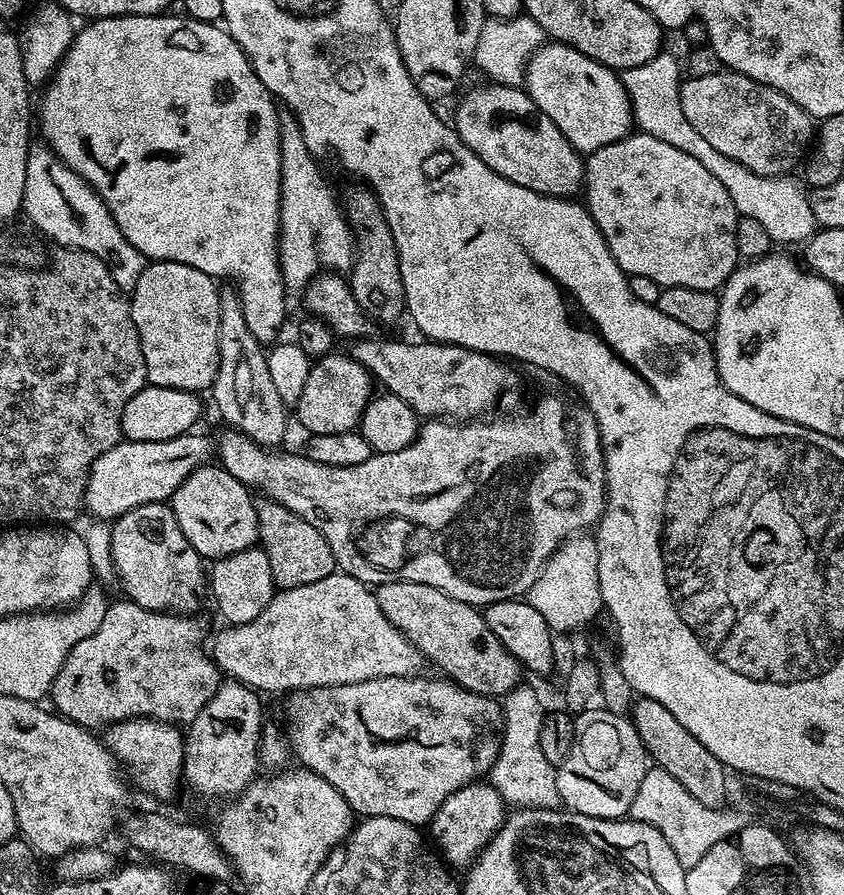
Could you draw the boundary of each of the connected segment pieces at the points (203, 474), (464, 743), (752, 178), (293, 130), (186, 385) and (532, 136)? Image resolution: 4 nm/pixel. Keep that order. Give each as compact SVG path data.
M209 462L202 465L178 490L174 490L170 507L182 534L202 558L215 562L223 556L238 554L238 550L253 547L259 541L260 527L256 500L250 489L225 468Z
M391 676L390 678L374 678L366 682L354 682L342 686L330 686L329 688L305 688L299 692L291 693L288 700L288 728L286 724L286 736L296 754L300 758L299 763L309 768L314 774L326 778L342 798L348 800L353 813L365 816L385 816L386 818L398 818L398 822L415 824L417 826L431 825L439 807L455 791L473 784L481 778L487 777L492 771L494 762L500 753L500 743L504 737L504 710L493 697L480 695L470 689L463 688L453 679L436 676Z
M667 52L657 54L650 62L625 69L620 77L630 99L633 121L637 129L685 151L692 158L697 158L702 166L706 166L706 170L710 170L710 174L714 174L714 178L718 178L718 182L722 182L722 186L726 186L726 194L730 194L730 202L734 202L737 213L741 217L758 222L772 242L777 245L799 245L817 231L812 201L807 193L804 194L803 190L790 180L792 178L787 175L756 174L740 162L719 153L698 130L695 130L681 108L681 67L679 70L677 62Z
M288 114L280 117L280 153L280 271L289 289L300 290L313 276L347 273L354 263L356 246L345 209L332 197L316 165L317 157L306 146L296 119Z
M153 260L145 263L142 270L142 278L138 278L136 288L130 293L130 303L132 306L132 317L134 318L134 326L138 330L138 338L142 346L142 358L146 366L146 374L148 375L147 383L157 388L173 388L174 390L186 390L187 392L195 392L197 394L211 389L212 384L216 381L218 374L218 362L220 355L218 354L218 322L220 321L220 288L217 281L213 277L206 275L202 270L194 270L194 266L186 266L182 262L174 262L173 260Z
M491 82L485 85L466 93L456 108L454 127L462 142L490 170L518 186L526 186L526 190L534 190L539 196L575 197L584 183L581 153L521 87Z

